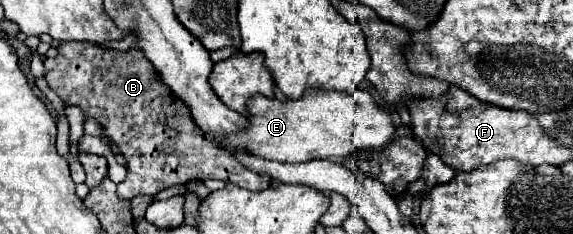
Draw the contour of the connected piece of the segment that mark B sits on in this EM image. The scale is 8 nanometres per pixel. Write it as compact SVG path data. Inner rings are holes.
M77 41L61 43L59 53L55 57L47 57L45 69L47 69L45 79L49 87L65 101L65 105L75 105L83 111L85 119L95 119L103 127L105 135L125 155L127 177L123 183L117 185L117 195L121 199L133 199L137 195L153 197L163 189L185 185L193 179L201 179L201 181L221 179L225 183L233 183L249 191L263 191L271 187L271 177L253 173L251 169L239 165L239 161L235 161L231 153L227 153L225 149L219 149L215 141L205 137L205 133L197 127L195 119L191 117L189 107L161 81L153 63L145 57L141 49L117 51L101 45L79 45Z

